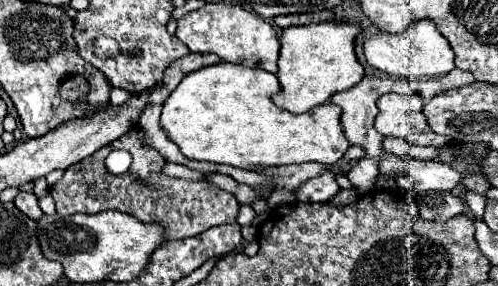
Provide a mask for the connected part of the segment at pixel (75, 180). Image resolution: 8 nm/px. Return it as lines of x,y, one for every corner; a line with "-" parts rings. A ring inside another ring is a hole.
141,127
129,129
125,135
115,139
111,145
101,147
93,155
85,157
81,163
75,163
69,167
61,181
51,187
51,197
55,199
57,213
61,217
73,215
73,213
99,213
107,209
117,209
123,213
129,213
145,223
159,221
167,229
167,239
187,239
203,233
205,229
223,225
223,223
235,223
239,201
211,185
209,181
185,181
185,179
173,179
163,175
163,157
159,151
151,149
143,143
145,131
-
109,149
125,149
131,153
133,163
131,167
121,175
111,175
105,167
105,157

